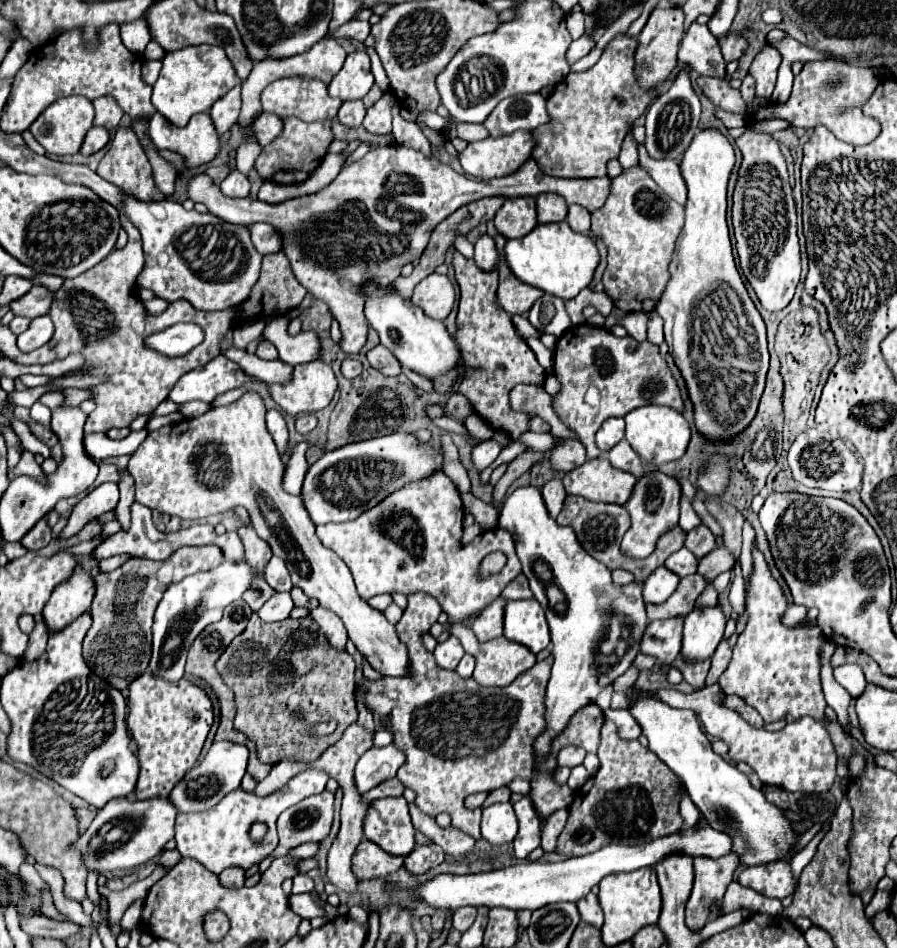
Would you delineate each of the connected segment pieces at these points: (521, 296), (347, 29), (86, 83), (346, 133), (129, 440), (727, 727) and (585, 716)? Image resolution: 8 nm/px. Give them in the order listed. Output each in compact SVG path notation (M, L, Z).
M497 234L495 244L497 244L497 250L499 250L499 290L497 290L499 304L509 314L525 314L533 306L533 302L543 296L543 290L521 282L511 272L511 268L507 266L505 258L503 258L503 248L505 248L507 240L501 234Z
M349 20L343 26L339 26L335 32L331 32L331 38L351 38L363 42L369 34L369 22L359 22L359 20Z
M107 24L97 32L97 46L89 46L83 40L79 30L63 32L51 44L41 46L43 50L35 52L25 64L23 70L15 76L13 90L7 98L7 106L1 112L1 130L9 134L25 132L33 120L59 96L81 94L93 100L95 96L113 96L121 102L121 108L131 116L153 116L155 108L151 104L151 86L141 78L141 58L131 54L121 38L119 26Z
M333 122L333 132L335 132L335 138L339 138L339 140L355 140L355 138L359 138L359 140L371 140L373 136L371 134L367 134L365 130L363 130L363 126L359 126L359 128L349 128L349 126L345 126L345 124L341 124L341 122Z
M147 430L131 432L123 440L111 440L107 434L87 434L83 440L85 452L93 460L105 460L113 456L123 456L123 454L133 454L137 446L143 442L143 436L147 436Z
M719 684L707 686L691 694L680 692L675 688L659 688L653 694L671 708L695 710L703 718L705 732L723 740L729 746L729 758L733 762L747 762L757 772L763 784L779 786L787 792L809 794L809 792L829 792L837 778L835 772L837 752L831 742L831 736L821 722L809 716L787 724L779 732L767 732L765 728L755 728L747 724L743 718L739 718L739 714L721 706L723 692L719 690Z
M595 704L579 710L579 714L575 714L575 718L571 718L571 726L567 726L563 736L559 736L555 740L553 756L547 758L541 766L545 770L555 770L557 768L557 760L555 760L557 750L570 744L571 746L585 748L587 752L595 752L597 746L599 746L599 730L603 726L603 720L605 718Z

